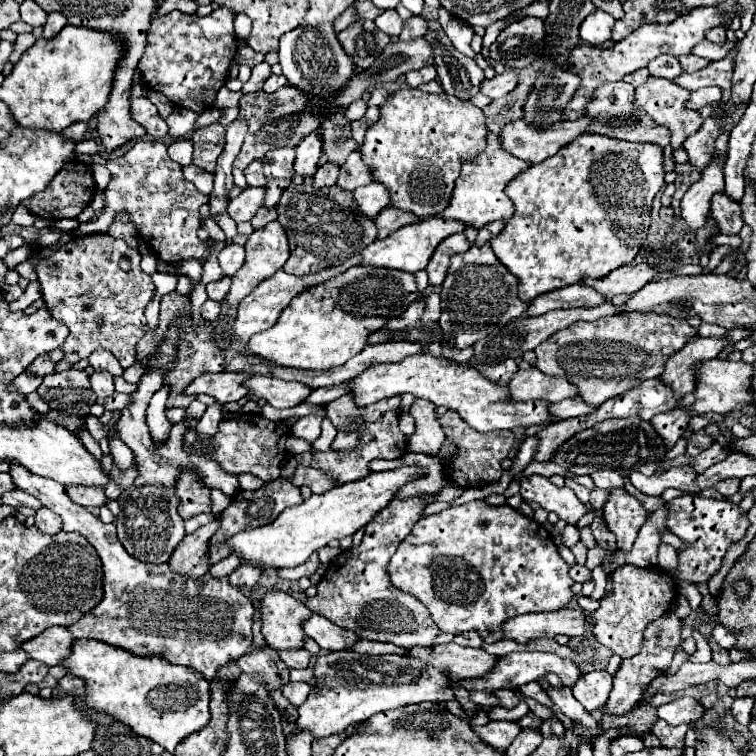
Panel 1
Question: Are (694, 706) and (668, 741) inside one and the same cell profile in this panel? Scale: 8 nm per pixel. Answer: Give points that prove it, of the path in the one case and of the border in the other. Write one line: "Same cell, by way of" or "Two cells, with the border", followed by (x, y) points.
Two cells, with the border (659, 718), (665, 721), (666, 723), (670, 724), (670, 726), (678, 726), (680, 724), (689, 724), (692, 726)

